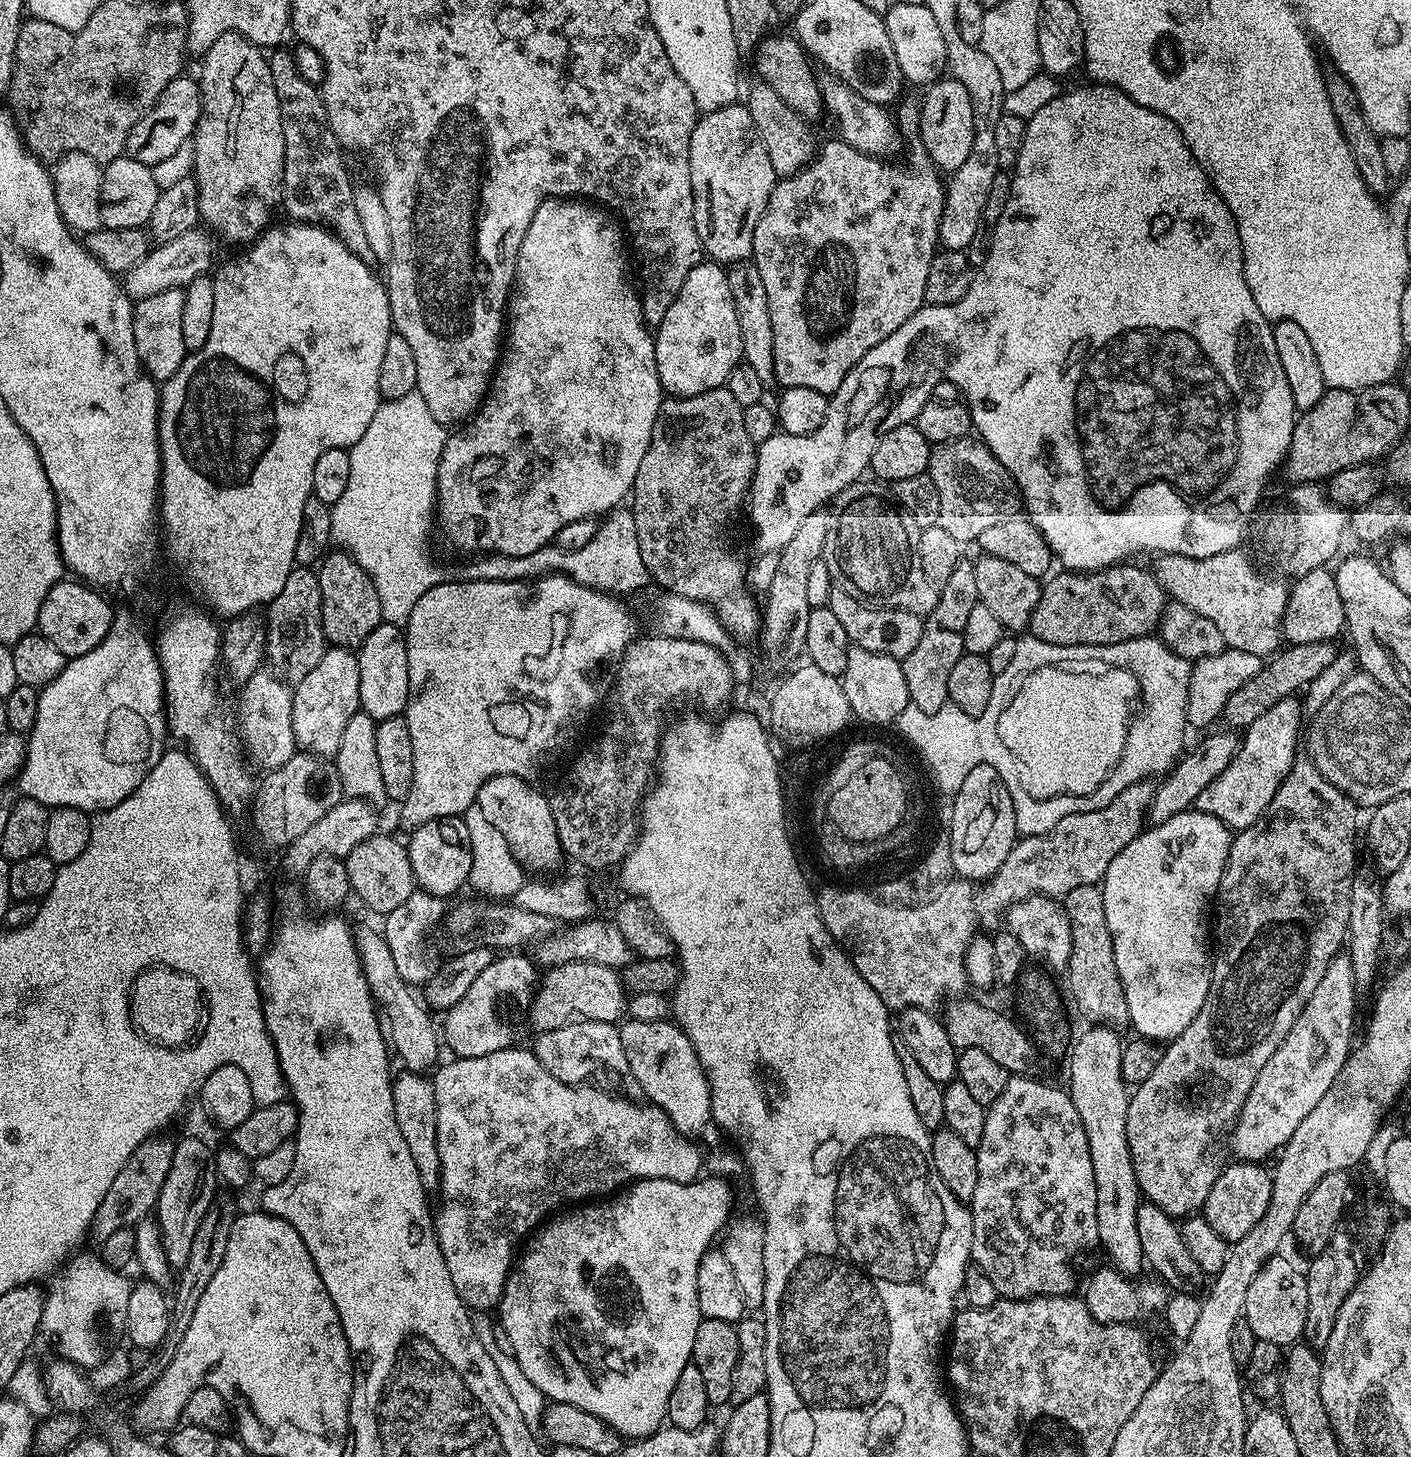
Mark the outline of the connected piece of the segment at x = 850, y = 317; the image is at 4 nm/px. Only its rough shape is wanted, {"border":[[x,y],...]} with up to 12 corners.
{"border":[[843,139],[754,230],[781,385],[925,307],[945,185]]}

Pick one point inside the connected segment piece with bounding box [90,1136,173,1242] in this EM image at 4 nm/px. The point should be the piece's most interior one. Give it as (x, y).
(133, 1195)

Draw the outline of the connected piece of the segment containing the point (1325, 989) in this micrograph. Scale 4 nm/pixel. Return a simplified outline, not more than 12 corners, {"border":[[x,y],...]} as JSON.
{"border":[[1338,954],[1262,1066],[1232,1132],[1267,1161],[1329,1090],[1356,1020]]}

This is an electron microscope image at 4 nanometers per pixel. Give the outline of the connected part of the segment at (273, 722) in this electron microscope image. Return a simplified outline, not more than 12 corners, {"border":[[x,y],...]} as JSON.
{"border":[[272,672],[247,677],[238,736],[271,770],[298,749],[292,694]]}

